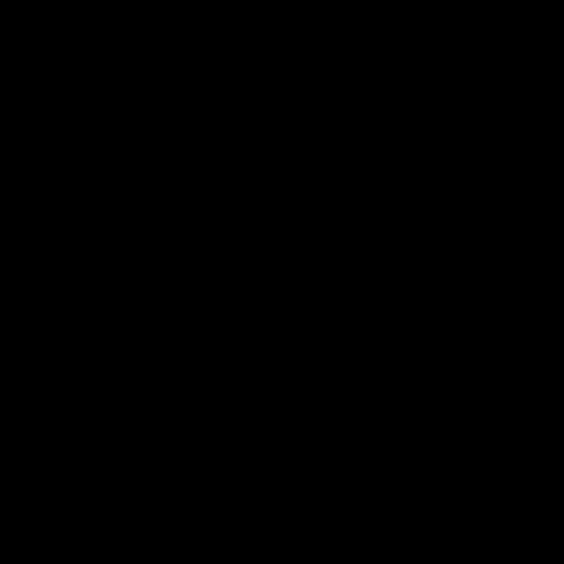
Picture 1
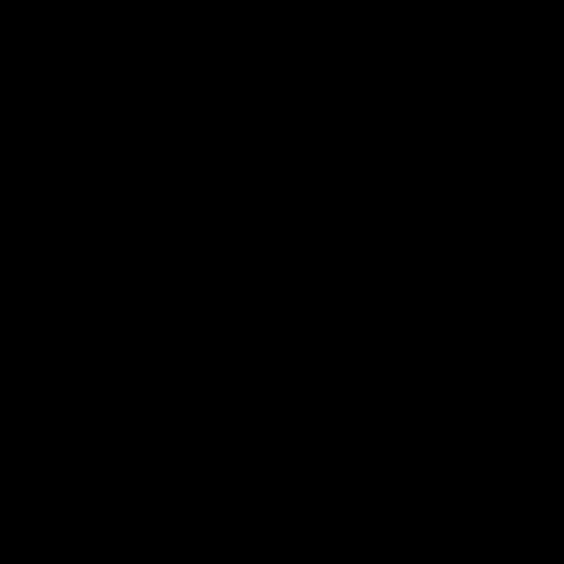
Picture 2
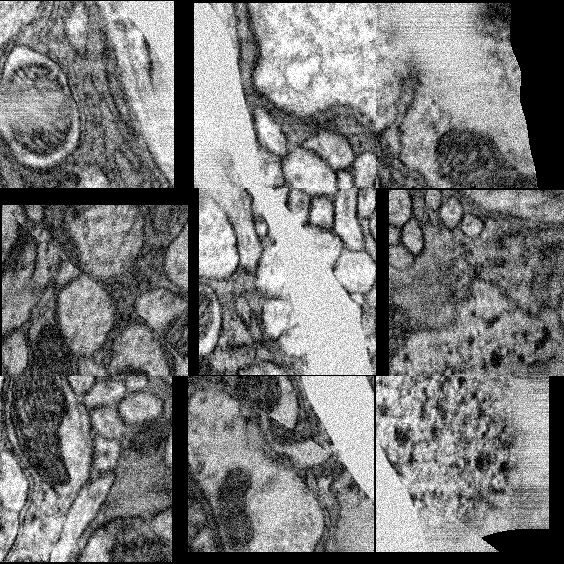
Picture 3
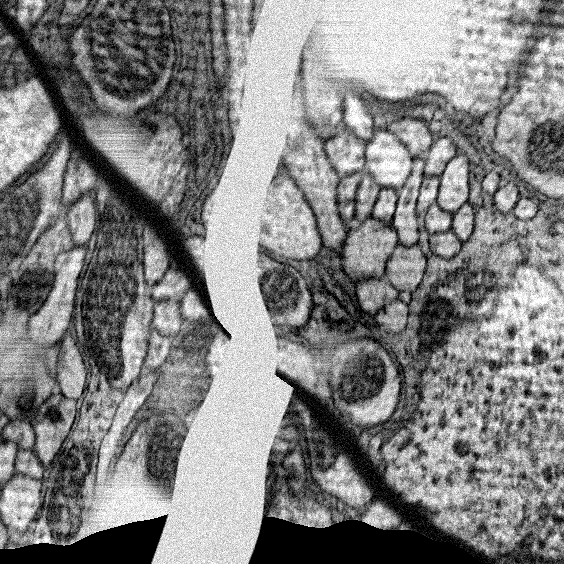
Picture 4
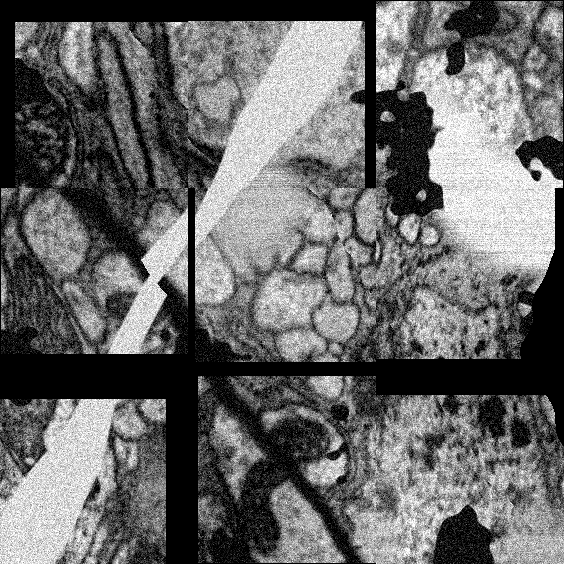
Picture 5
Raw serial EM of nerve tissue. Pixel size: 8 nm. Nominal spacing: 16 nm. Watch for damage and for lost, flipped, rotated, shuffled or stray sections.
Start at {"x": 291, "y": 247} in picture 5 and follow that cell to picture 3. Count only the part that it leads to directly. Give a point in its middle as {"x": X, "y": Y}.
{"x": 299, "y": 202}

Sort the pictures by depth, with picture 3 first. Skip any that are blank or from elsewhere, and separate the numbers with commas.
3, 4, 5

